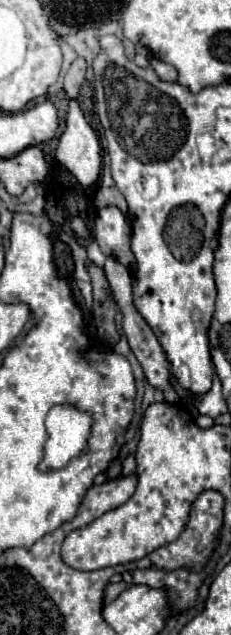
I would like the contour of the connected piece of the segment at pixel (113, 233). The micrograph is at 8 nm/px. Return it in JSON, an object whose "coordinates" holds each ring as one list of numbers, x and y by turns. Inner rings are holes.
{"coordinates":[[106,207,98,211,96,227,94,227,96,243,100,245,104,255,120,261,132,273,132,279,134,279,136,261,130,249,130,233,132,233,130,223,116,207]]}

